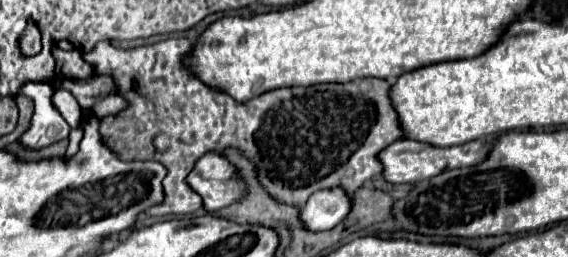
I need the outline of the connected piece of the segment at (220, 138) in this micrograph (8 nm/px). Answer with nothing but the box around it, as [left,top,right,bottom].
[81,38,403,216]

